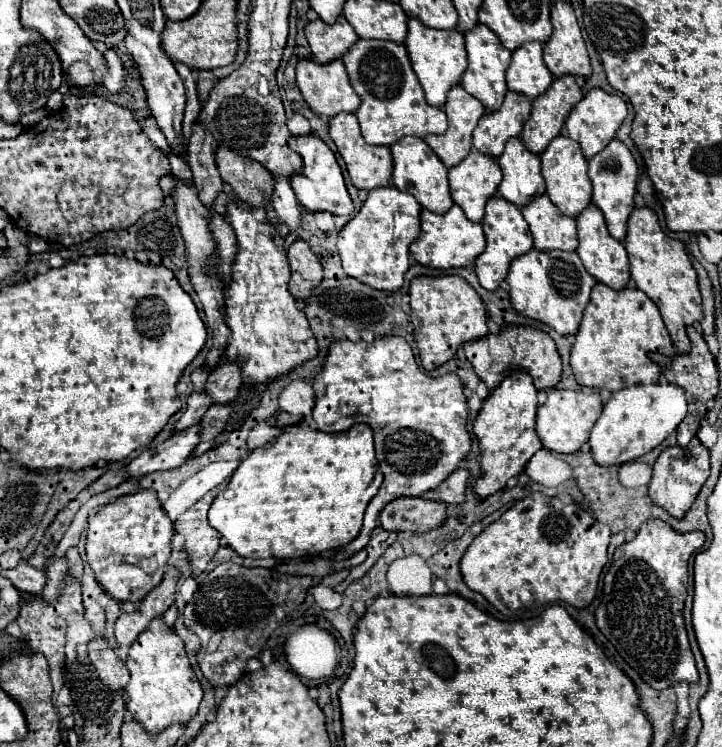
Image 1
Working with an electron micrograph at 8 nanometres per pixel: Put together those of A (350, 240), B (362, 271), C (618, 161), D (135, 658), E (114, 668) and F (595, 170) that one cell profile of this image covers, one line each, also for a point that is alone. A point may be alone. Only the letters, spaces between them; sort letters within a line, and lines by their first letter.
A B
C F
D
E

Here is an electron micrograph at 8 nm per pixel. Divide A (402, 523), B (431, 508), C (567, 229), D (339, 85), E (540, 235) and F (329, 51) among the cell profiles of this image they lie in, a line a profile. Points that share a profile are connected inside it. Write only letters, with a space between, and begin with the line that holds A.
A B
C E
D
F

